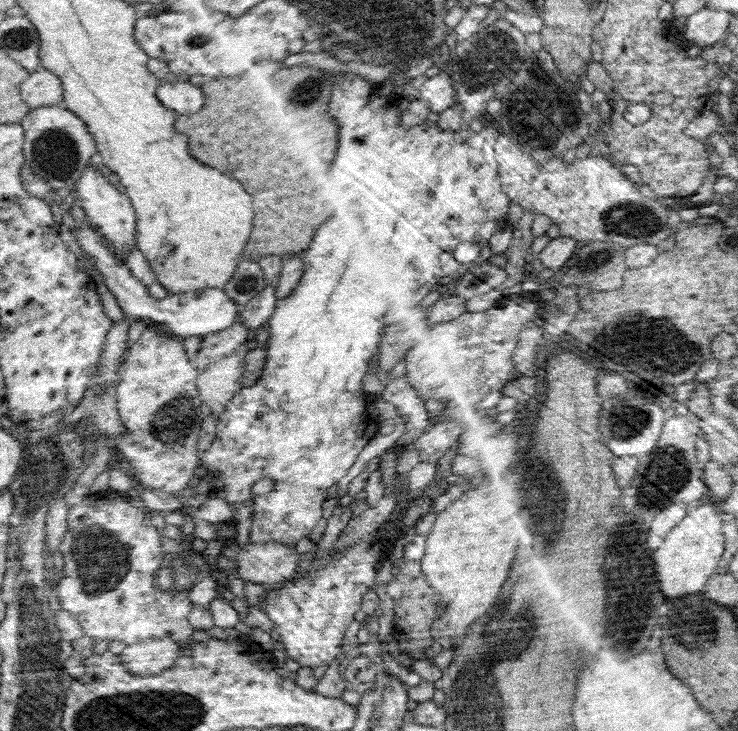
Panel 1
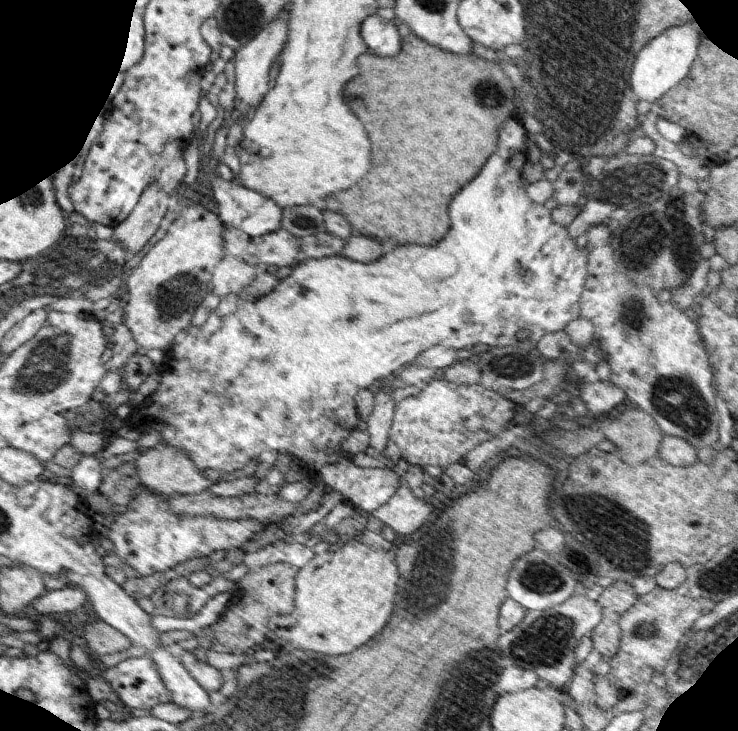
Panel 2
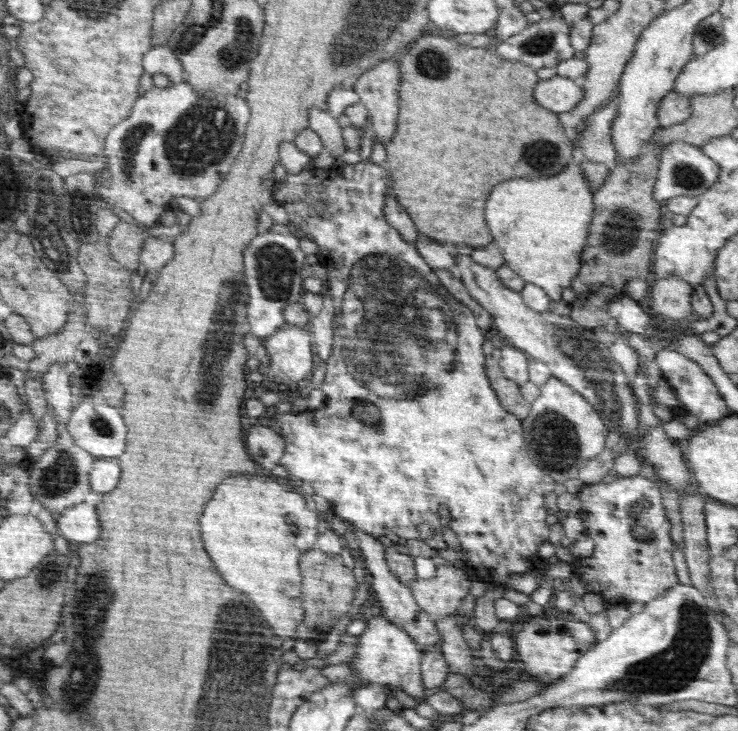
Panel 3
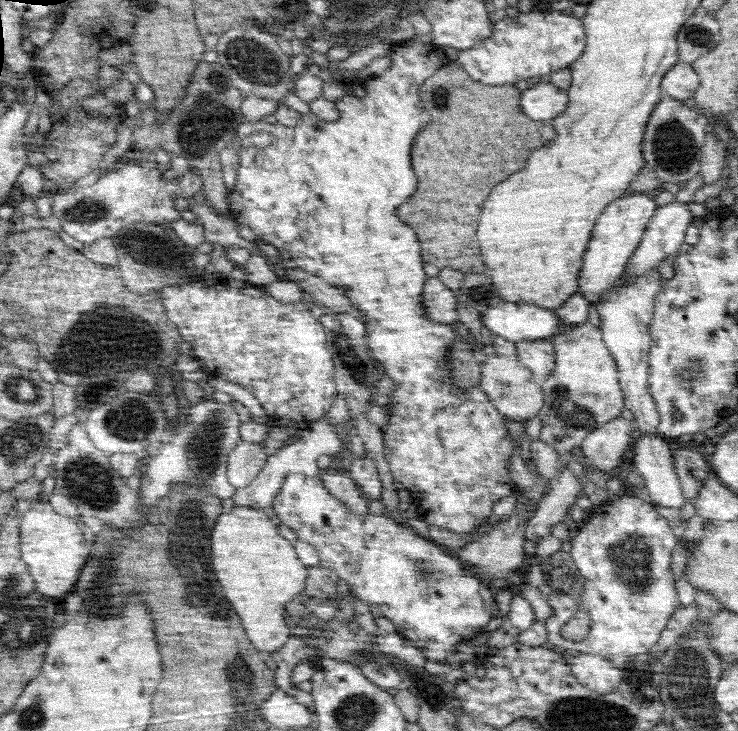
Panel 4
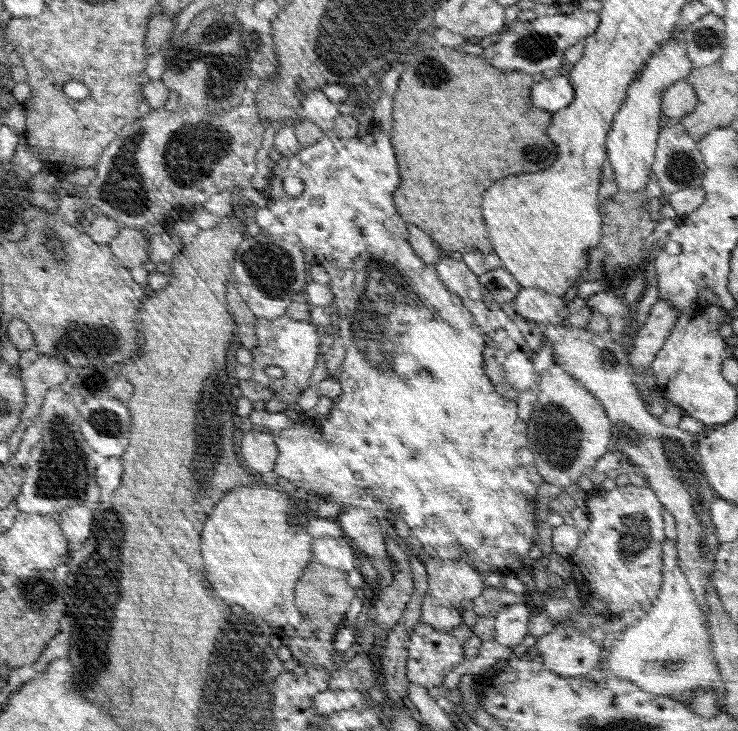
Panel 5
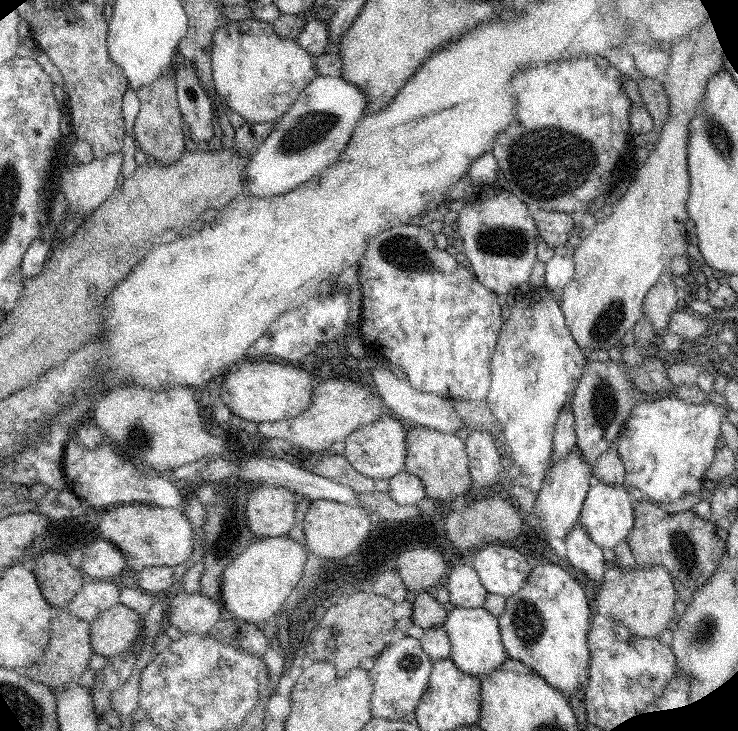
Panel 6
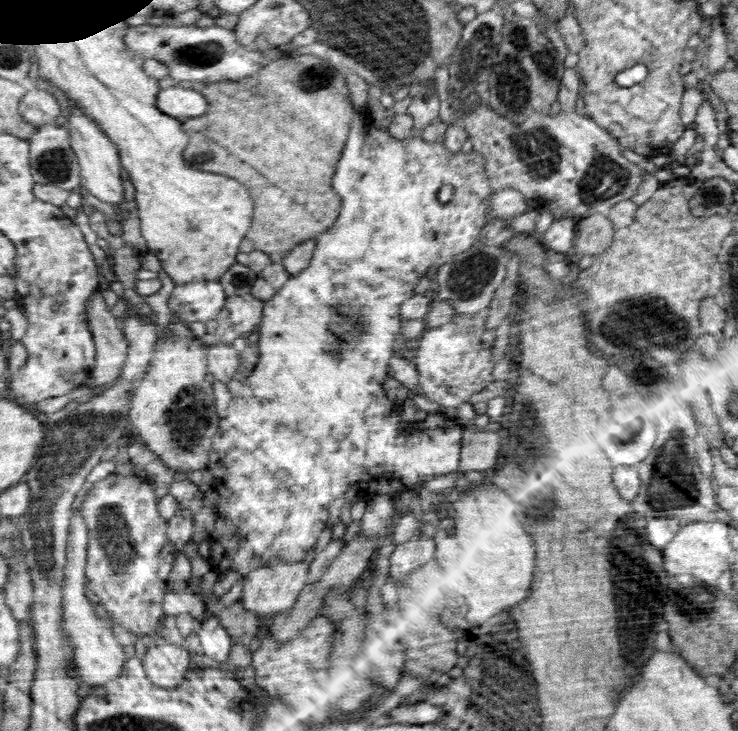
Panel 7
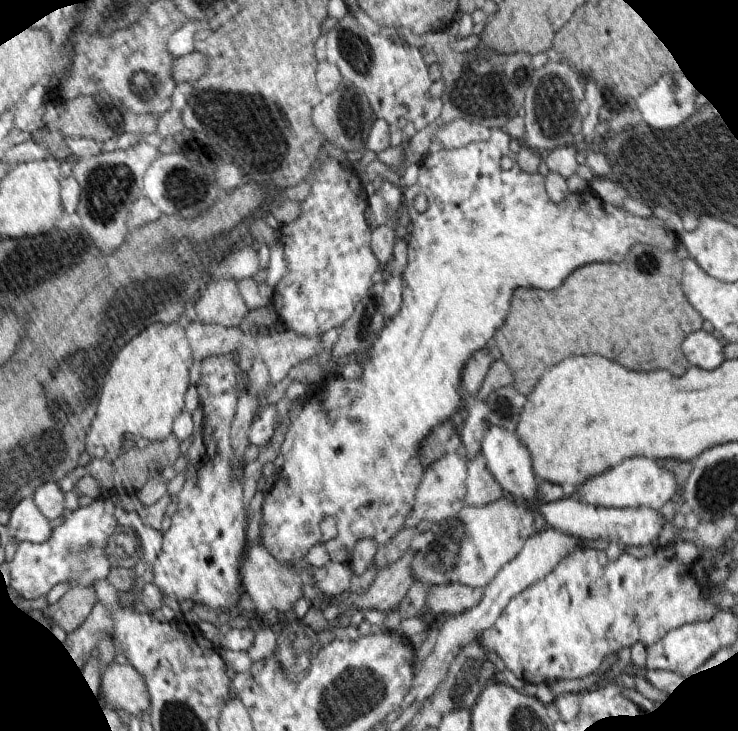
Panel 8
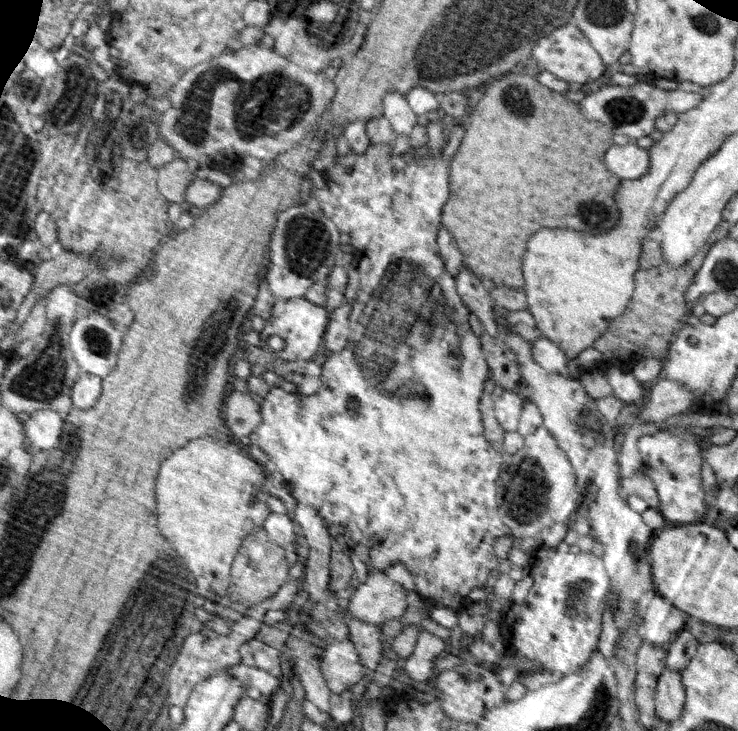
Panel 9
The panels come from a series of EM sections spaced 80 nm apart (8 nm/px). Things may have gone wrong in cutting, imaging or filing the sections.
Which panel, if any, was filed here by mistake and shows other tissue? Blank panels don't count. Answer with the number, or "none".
6

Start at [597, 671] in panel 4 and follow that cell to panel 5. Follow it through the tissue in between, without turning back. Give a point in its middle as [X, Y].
[566, 653]

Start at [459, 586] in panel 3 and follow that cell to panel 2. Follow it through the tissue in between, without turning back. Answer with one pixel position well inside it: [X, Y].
[167, 471]

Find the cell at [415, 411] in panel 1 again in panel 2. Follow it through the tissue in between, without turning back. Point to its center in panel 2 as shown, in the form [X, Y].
[378, 423]

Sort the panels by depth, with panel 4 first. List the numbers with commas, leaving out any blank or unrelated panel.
4, 8, 1, 2, 7, 5, 9, 3

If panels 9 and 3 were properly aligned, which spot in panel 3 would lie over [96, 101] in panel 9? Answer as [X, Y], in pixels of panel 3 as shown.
[30, 194]

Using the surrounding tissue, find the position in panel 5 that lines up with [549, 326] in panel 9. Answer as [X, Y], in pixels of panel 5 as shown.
[529, 274]

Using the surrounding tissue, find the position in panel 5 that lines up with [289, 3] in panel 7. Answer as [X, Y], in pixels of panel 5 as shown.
[456, 0]

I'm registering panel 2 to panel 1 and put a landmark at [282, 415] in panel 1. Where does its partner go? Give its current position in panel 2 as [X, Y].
[265, 348]

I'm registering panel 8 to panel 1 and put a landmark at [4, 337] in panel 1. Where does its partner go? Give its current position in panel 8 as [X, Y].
[593, 656]

